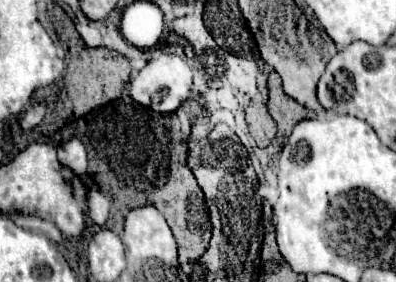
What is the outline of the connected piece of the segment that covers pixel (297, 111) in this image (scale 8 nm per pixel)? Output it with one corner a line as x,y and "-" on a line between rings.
271,71
269,75
269,103
267,109
271,113
271,117
277,123
277,141
285,143
293,131
293,127
301,121
301,119
311,119
315,117
315,113
303,105
299,105
295,99
291,99
283,87
281,87
281,77

